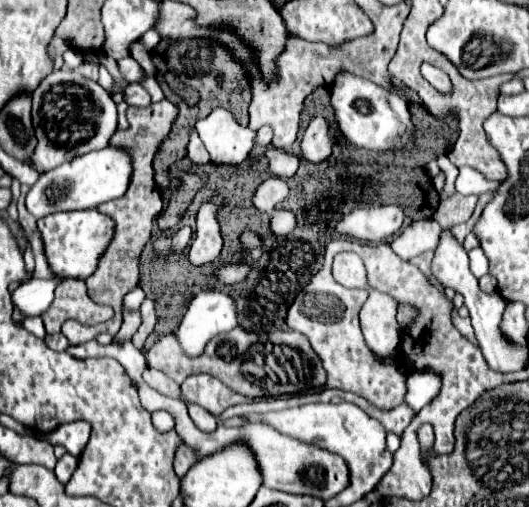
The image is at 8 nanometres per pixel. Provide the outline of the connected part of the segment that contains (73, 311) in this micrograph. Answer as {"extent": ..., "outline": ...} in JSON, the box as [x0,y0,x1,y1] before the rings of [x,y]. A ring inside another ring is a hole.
{"extent":[41,278,103,334],"outline":[[[67,278],[57,284],[55,300],[49,306],[49,310],[45,310],[45,314],[41,314],[41,318],[45,322],[47,334],[57,334],[57,332],[61,332],[61,324],[69,318],[73,318],[85,326],[93,326],[95,322],[99,322],[99,312],[103,312],[103,306],[97,306],[87,296],[85,282]]]}

